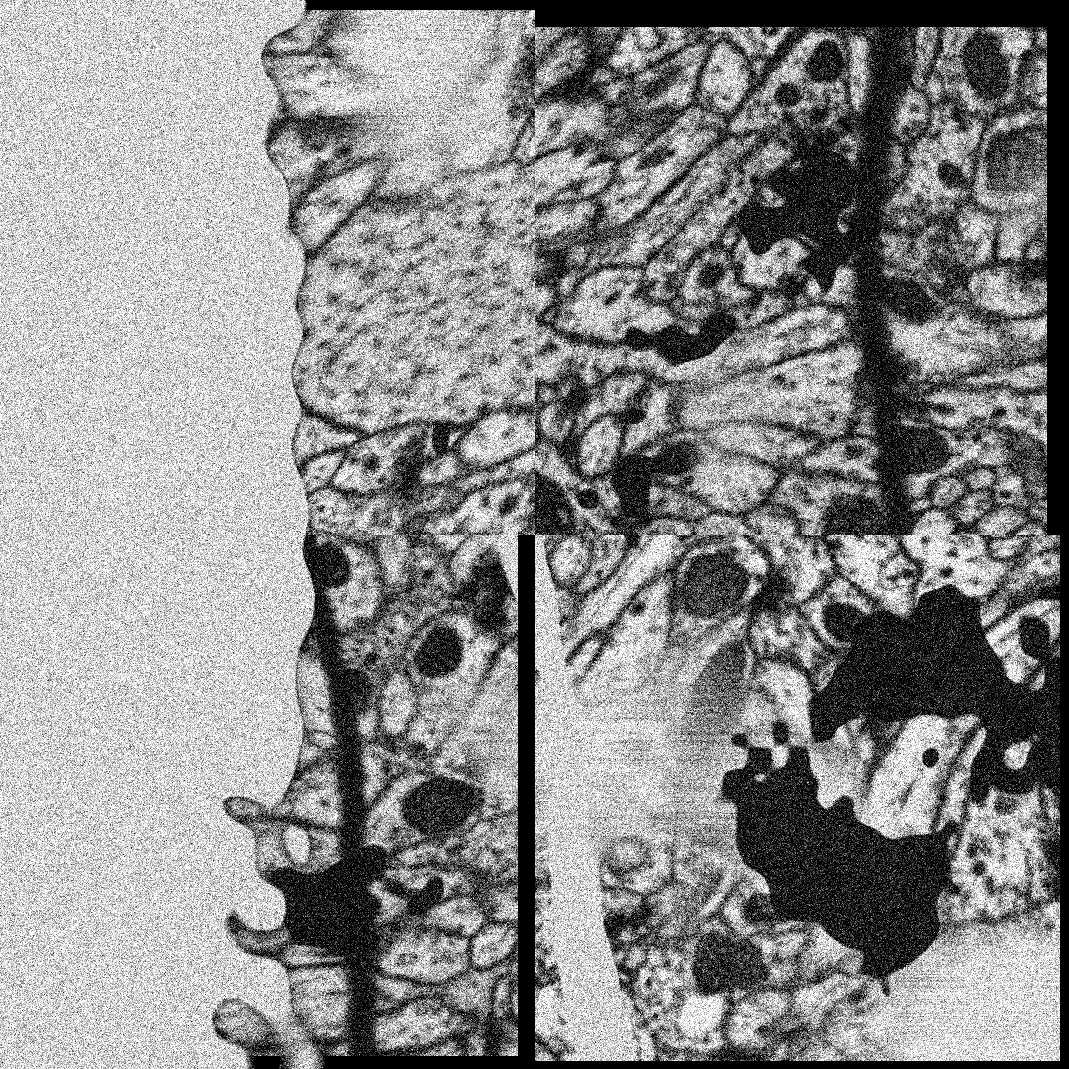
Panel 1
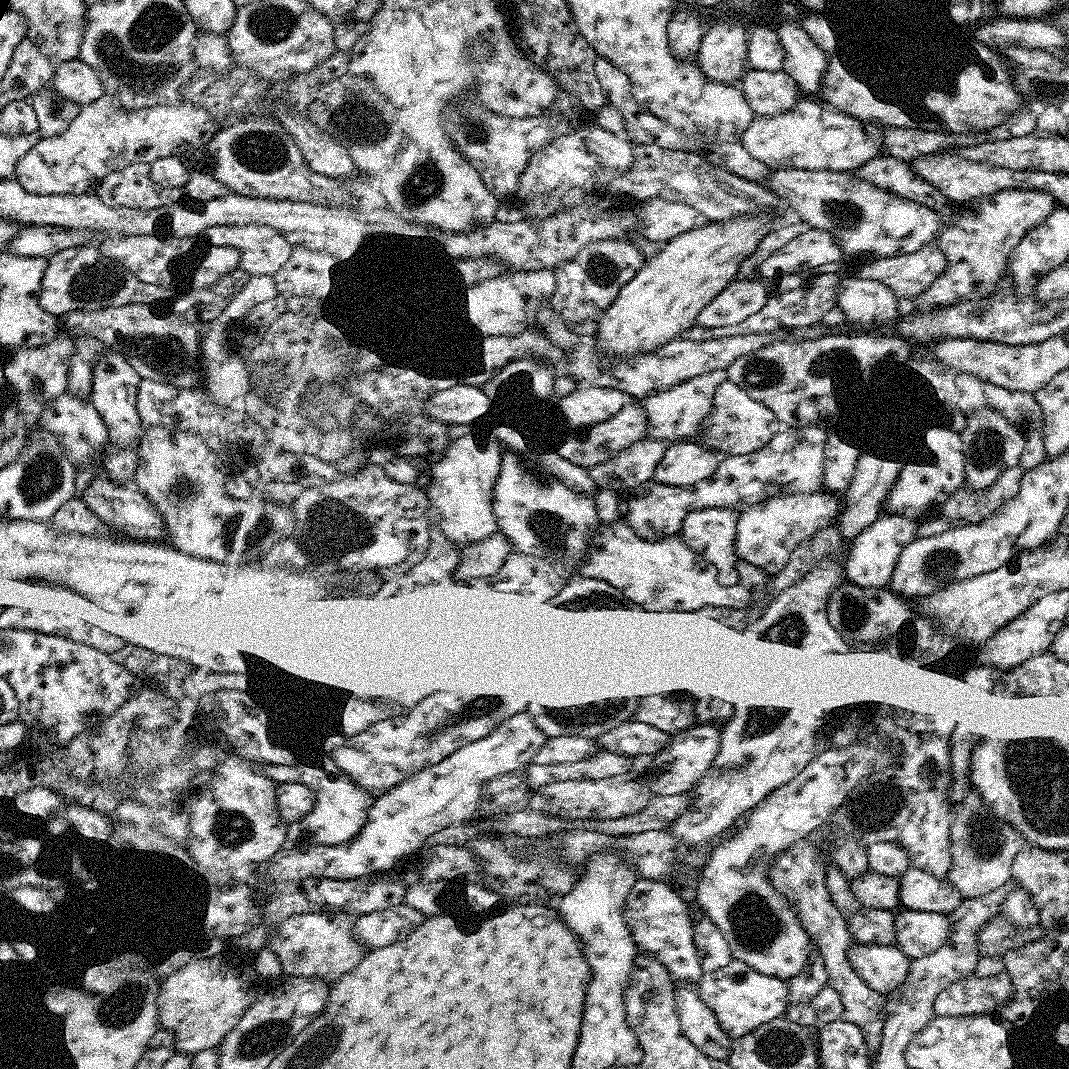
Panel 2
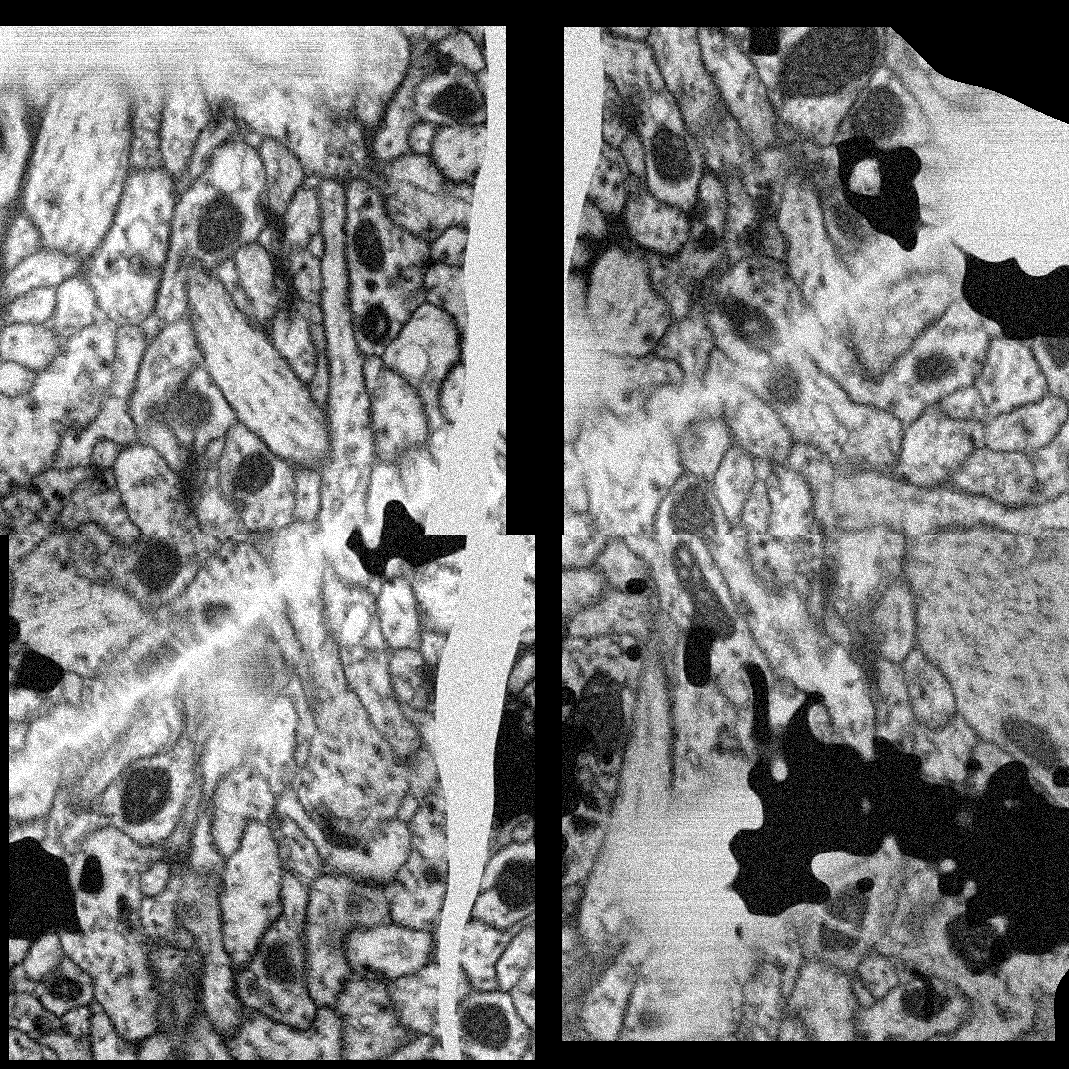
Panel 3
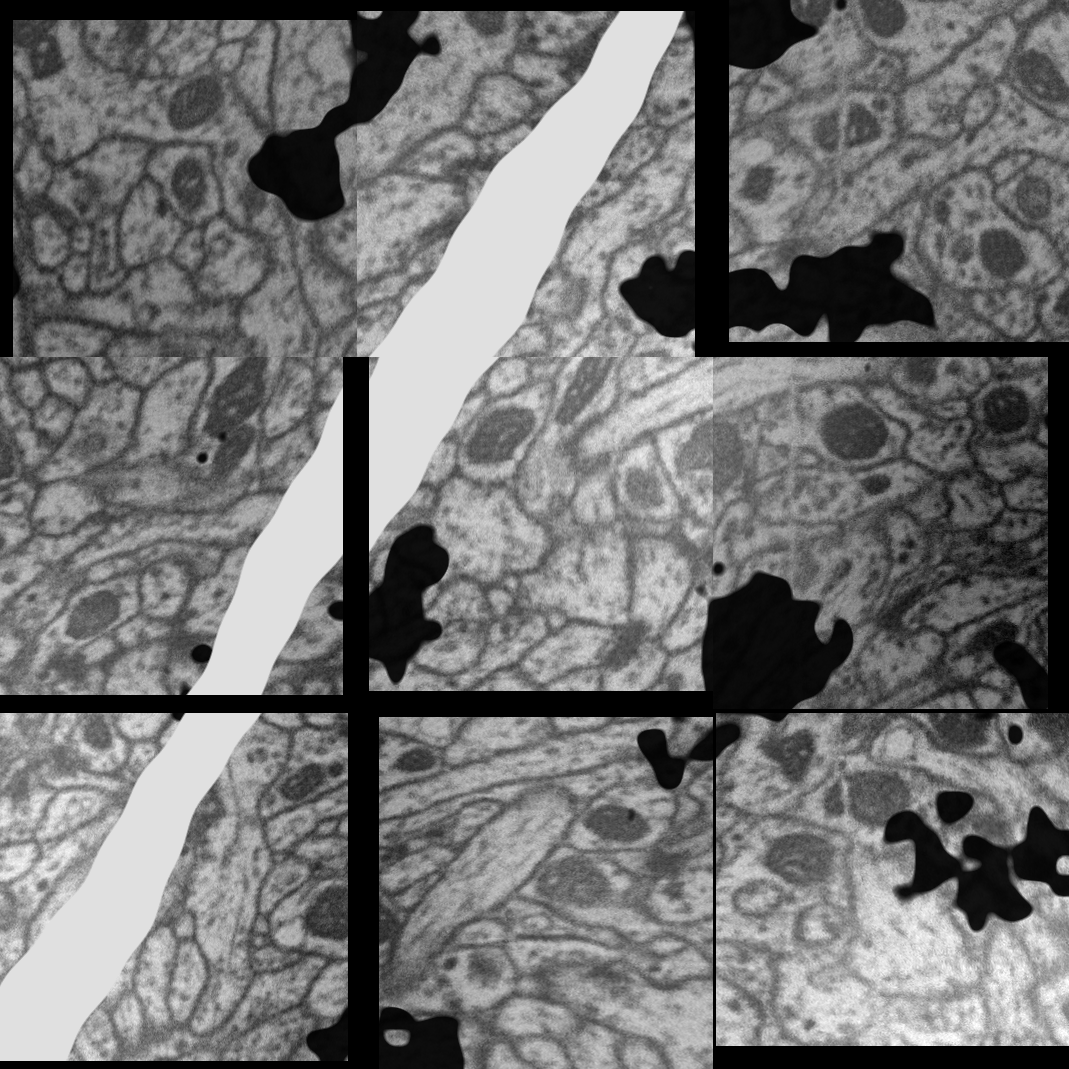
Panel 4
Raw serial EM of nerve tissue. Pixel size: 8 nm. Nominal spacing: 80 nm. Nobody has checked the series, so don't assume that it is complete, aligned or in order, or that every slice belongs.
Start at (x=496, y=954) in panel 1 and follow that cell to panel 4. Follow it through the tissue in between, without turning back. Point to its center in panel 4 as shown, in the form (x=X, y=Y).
(x=699, y=611)

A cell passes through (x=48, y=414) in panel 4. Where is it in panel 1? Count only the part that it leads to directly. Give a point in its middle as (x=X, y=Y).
(x=945, y=490)

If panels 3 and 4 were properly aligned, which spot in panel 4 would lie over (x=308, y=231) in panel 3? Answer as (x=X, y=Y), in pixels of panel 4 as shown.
(x=316, y=837)

